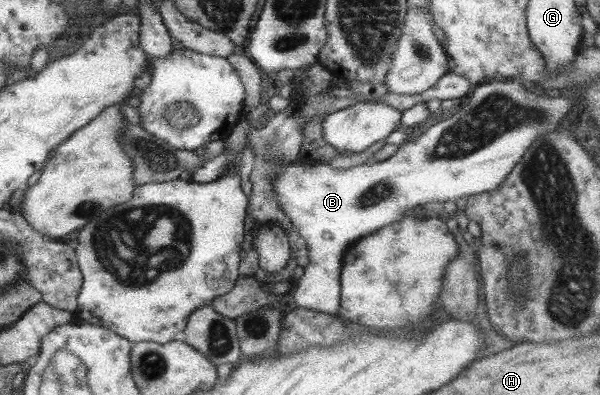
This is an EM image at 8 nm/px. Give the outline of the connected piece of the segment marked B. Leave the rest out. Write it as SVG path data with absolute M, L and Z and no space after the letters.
M493 81L476 85L459 103L458 110L452 117L430 126L412 142L406 141L385 161L369 161L346 169L332 168L328 163L308 163L298 158L286 165L278 165L272 179L272 192L276 194L276 200L284 214L288 214L292 230L298 231L310 250L310 261L304 267L302 276L295 282L296 288L290 295L292 302L305 309L336 314L340 308L340 270L347 249L370 233L398 222L404 215L412 214L416 206L436 200L456 201L500 187L536 137L544 132L554 131L570 112L570 108L578 105L579 101L572 98L561 95L558 98L536 96L536 90L528 90L520 82Z

